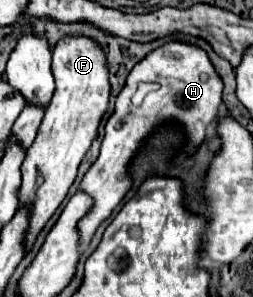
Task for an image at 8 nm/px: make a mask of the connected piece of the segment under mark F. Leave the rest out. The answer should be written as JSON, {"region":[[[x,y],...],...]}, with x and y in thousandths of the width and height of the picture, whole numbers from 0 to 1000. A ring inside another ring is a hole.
{"region":[[[265,114],[217,148],[209,256],[225,290],[217,316],[178,370],[146,465],[130,492],[107,505],[107,532],[83,559],[91,620],[75,640],[75,680],[130,687],[130,727],[107,788],[107,842],[123,835],[154,774],[178,761],[178,747],[209,727],[209,714],[265,660],[304,593],[304,566],[383,458],[383,431],[423,370],[439,316],[423,182],[407,155],[352,121]]]}

